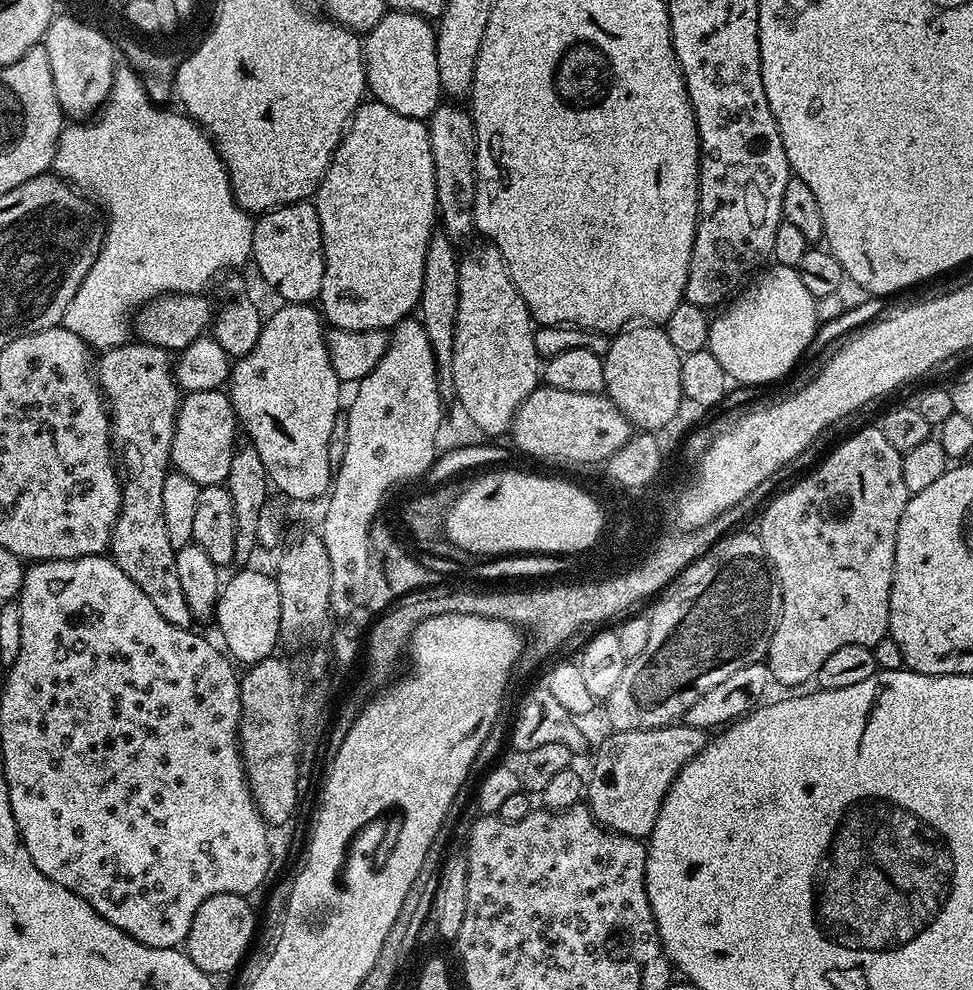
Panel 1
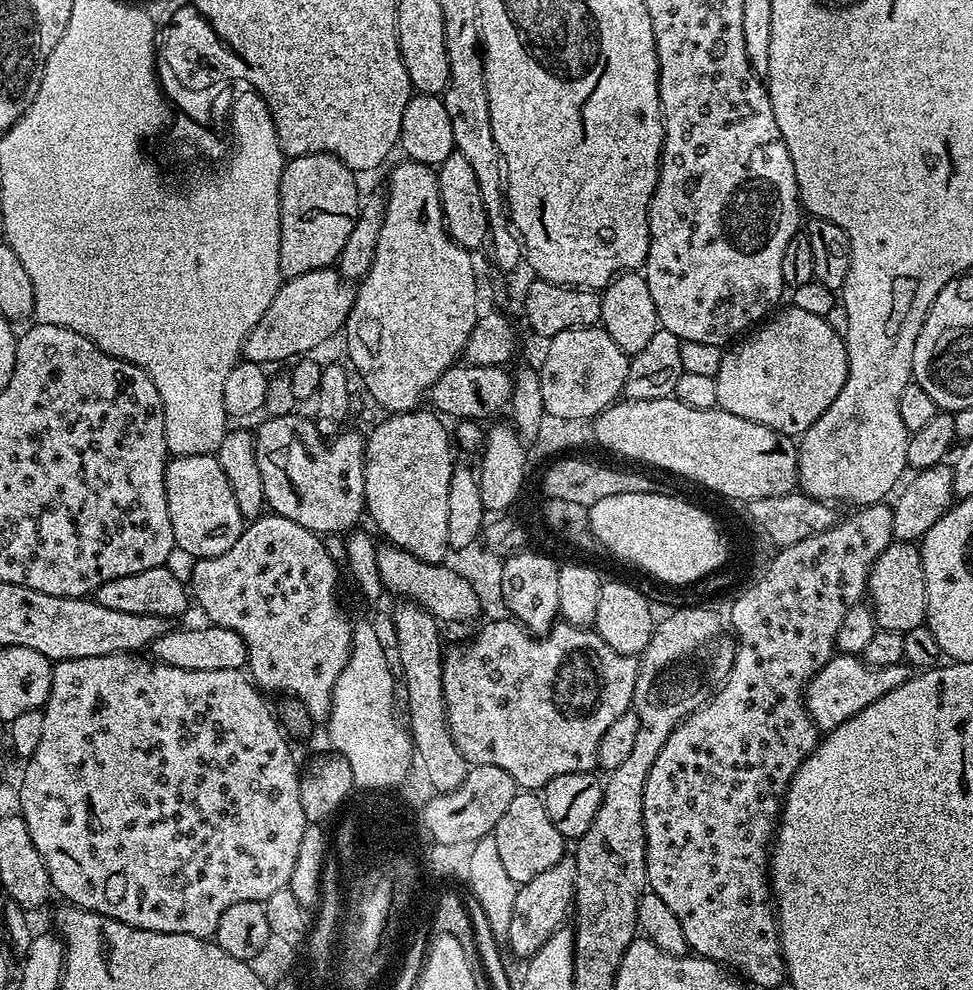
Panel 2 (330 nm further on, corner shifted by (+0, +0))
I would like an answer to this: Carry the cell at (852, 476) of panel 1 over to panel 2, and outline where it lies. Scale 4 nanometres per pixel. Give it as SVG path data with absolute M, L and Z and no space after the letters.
M893 542L872 564L866 589L867 599L876 613L877 629L909 632L925 623L926 582L919 547L912 542Z

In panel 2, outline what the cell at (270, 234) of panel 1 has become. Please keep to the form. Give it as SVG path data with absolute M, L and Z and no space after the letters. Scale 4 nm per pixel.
M325 152L291 157L280 179L280 271L285 277L301 276L310 270L335 265L350 230L354 230L362 192L356 189L357 177L338 158Z

